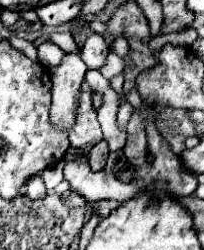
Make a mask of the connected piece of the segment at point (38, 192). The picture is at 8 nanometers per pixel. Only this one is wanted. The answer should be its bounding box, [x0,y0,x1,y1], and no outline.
[24,177,46,199]

